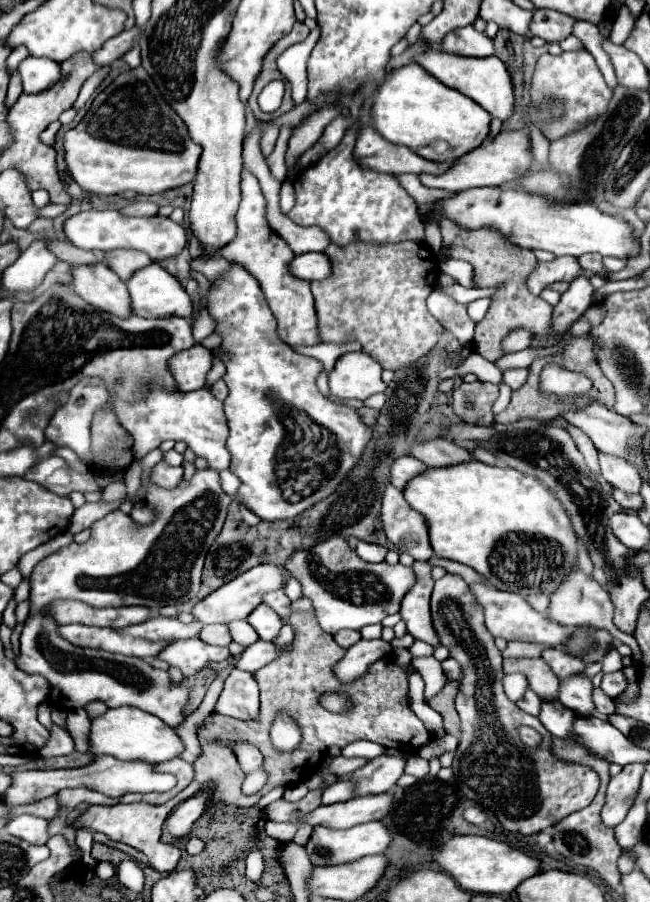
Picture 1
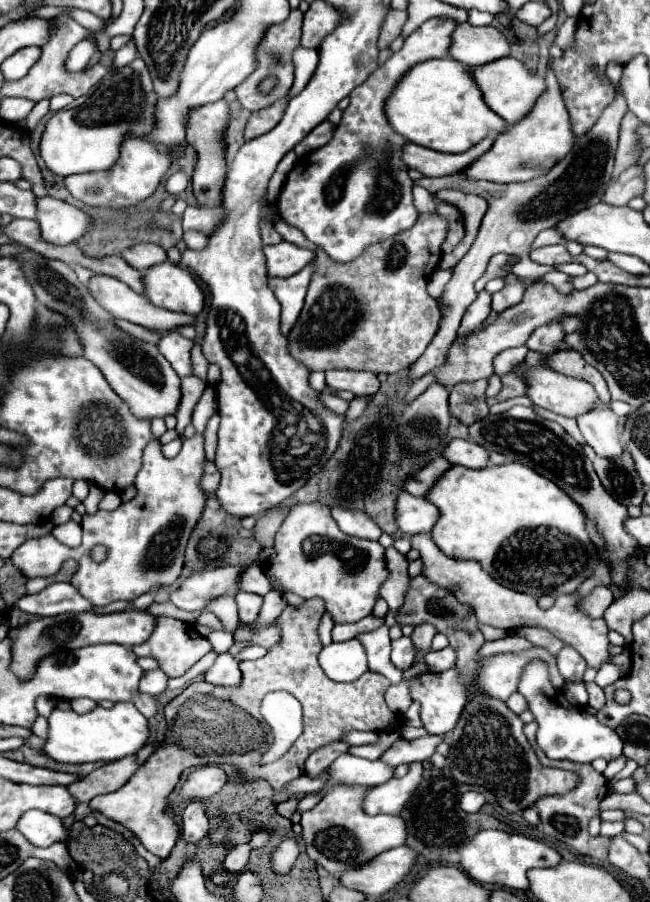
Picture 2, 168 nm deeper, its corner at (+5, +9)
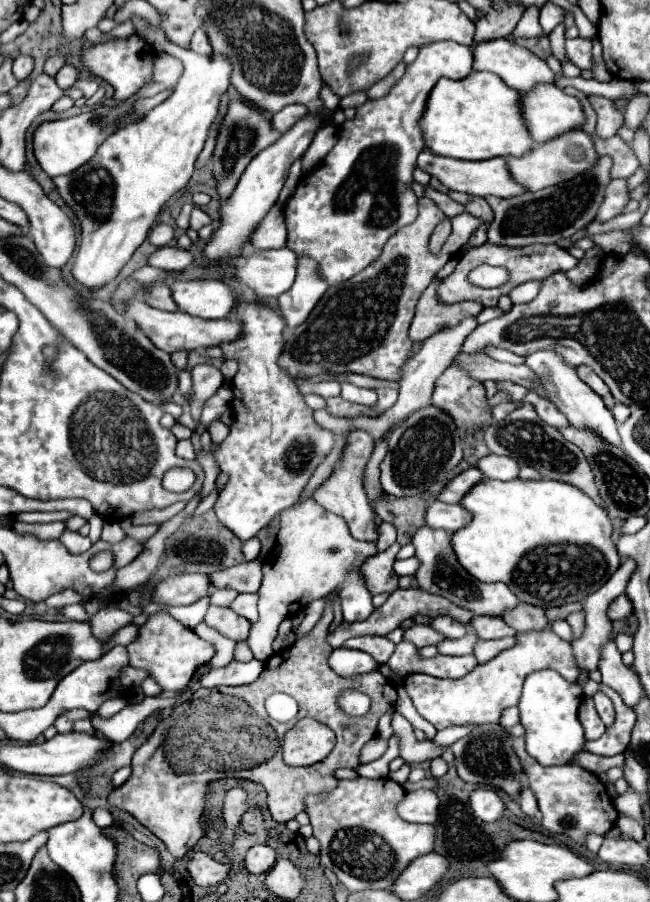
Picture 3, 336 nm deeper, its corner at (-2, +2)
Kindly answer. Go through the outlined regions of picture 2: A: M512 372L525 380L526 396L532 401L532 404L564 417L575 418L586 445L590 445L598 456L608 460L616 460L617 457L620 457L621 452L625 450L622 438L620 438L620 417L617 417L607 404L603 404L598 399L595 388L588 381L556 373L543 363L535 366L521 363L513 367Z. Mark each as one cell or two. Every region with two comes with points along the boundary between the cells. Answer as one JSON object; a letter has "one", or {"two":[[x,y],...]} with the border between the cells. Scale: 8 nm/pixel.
{"A":{"two":[[606,407],[593,407],[575,418]]}}

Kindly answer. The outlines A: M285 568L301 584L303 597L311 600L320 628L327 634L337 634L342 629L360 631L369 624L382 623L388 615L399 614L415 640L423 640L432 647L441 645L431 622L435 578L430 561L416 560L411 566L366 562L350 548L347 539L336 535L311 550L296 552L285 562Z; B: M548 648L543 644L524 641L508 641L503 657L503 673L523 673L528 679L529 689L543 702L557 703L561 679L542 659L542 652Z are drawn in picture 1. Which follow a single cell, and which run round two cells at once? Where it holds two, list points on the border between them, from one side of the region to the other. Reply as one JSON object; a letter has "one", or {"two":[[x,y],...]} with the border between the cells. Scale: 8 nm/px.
{"A":{"two":[[410,567],[413,569],[414,583],[403,596],[399,613]]},"B":{"two":[[541,657],[522,658],[503,659]]}}

